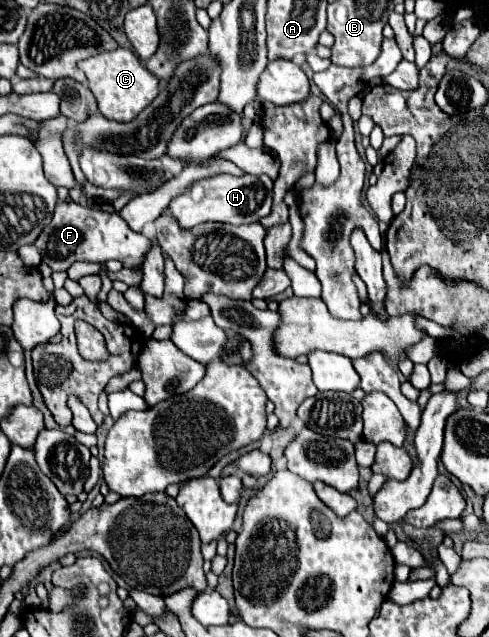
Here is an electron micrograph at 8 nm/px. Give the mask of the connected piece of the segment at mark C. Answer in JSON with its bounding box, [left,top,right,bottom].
[80,47,158,121]

